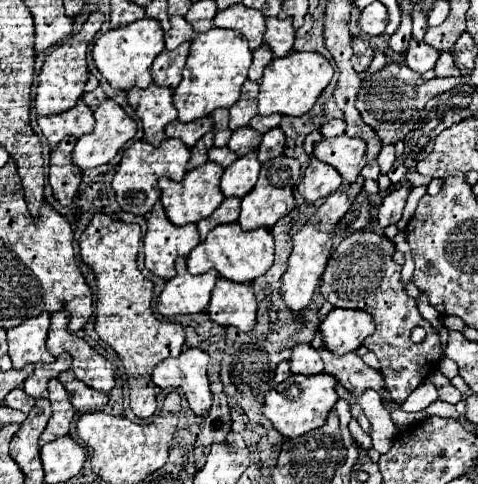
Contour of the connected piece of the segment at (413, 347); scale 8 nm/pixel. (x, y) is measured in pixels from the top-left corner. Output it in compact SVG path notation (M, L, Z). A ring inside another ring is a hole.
M357 231L349 235L329 257L319 291L333 307L363 309L373 315L377 327L375 333L367 337L365 347L373 351L381 361L385 385L391 391L393 401L401 403L413 389L417 389L427 377L431 377L439 369L441 335L431 327L427 319L421 317L415 299L407 295L401 281L401 265L391 259L393 251L393 241L379 233ZM417 325L427 331L427 337L421 343L413 343L409 339L411 329Z

